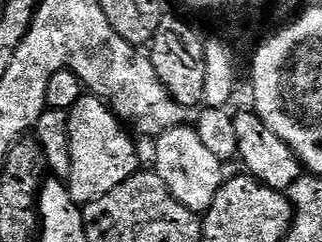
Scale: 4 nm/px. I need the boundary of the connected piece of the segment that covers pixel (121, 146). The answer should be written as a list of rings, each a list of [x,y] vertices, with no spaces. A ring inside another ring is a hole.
[[[83,94],[68,113],[71,170],[67,187],[74,202],[84,206],[103,198],[103,194],[111,194],[115,186],[123,186],[123,182],[134,176],[142,164],[132,138],[125,133],[126,125],[100,96]]]

